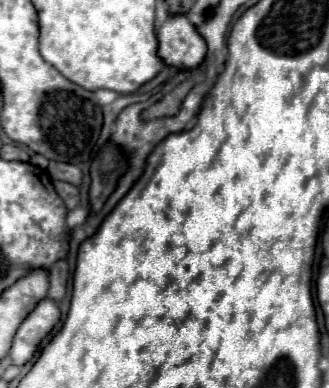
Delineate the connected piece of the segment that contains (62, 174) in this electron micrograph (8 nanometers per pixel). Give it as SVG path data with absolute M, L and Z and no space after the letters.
M50 162L48 174L52 176L52 180L64 180L64 182L74 184L74 186L80 186L82 184L82 170L78 166L74 166L74 164Z

